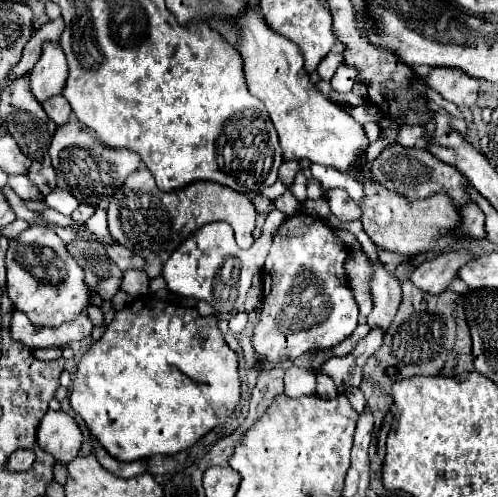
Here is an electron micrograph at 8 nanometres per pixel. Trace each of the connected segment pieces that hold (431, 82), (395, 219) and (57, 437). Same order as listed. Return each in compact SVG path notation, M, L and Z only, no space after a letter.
M433 67L425 77L425 83L457 107L473 107L479 95L479 81L461 73L461 69Z
M373 179L365 181L363 187L365 195L361 199L361 223L377 247L413 257L421 251L445 251L449 245L455 245L457 239L449 237L449 233L457 227L459 213L447 195L439 193L429 199L411 201L403 193L391 191Z
M47 411L37 429L39 447L51 453L59 463L67 465L79 455L81 449L81 431L75 419L63 411Z

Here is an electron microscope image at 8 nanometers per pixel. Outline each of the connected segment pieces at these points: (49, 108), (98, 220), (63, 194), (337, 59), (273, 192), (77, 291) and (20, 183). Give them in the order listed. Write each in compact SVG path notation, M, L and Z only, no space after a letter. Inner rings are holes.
M57 95L57 97L51 97L49 101L43 103L43 109L45 113L49 115L49 119L55 123L55 125L63 125L69 121L71 117L71 105L65 101L65 97Z
M97 207L97 211L87 219L85 225L87 225L87 229L91 233L95 233L99 237L99 241L105 241L105 243L111 243L113 241L109 237L109 231L107 231L107 213L105 213L105 209Z
M56 187L45 197L45 202L50 208L53 208L65 216L71 216L77 208L79 202L67 190Z
M329 53L329 55L319 63L317 73L321 75L323 81L331 81L331 77L335 75L335 71L337 71L337 67L339 67L341 63L343 63L343 55L339 55L339 53Z
M278 179L272 186L261 189L261 194L266 198L275 200L287 190L284 183Z
M27 227L25 231L21 231L15 239L9 241L9 249L7 249L7 255L5 255L5 265L7 265L7 295L13 301L15 309L19 309L25 315L29 315L29 319L35 325L57 327L57 325L61 325L65 321L71 321L73 315L83 313L85 305L89 303L89 289L83 283L83 269L67 253L65 243L51 229L45 229L45 227ZM35 247L41 247L41 249L49 247L49 249L55 251L55 255L59 259L65 259L65 279L53 283L53 281L37 279L37 277L33 277L27 271L25 257Z
M11 177L9 179L9 187L21 197L21 199L31 199L31 201L43 201L43 195L39 193L39 189L25 177Z

